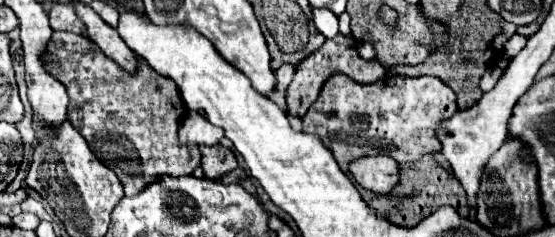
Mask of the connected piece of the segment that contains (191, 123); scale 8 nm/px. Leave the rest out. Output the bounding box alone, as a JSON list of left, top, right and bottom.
[179,112,223,146]

